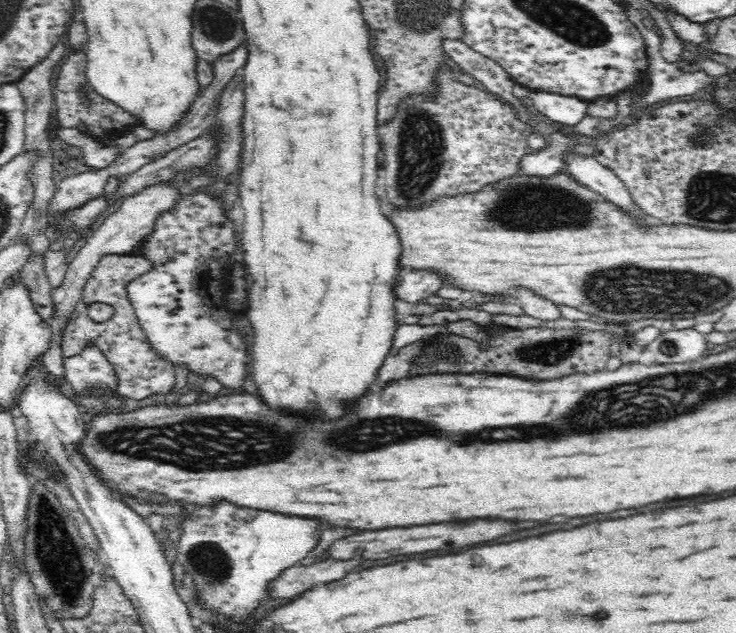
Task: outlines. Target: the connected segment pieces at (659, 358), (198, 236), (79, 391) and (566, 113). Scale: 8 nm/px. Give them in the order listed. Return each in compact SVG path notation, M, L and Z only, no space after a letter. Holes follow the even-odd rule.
M694 327L661 331L646 346L644 352L650 352L652 360L660 364L698 360L700 356L704 356L704 350L706 350L704 336Z
M204 191L196 192L180 199L178 205L172 210L164 211L155 222L153 233L144 240L142 251L148 260L154 263L154 270L129 284L129 297L140 324L145 329L148 339L161 352L170 365L185 363L187 368L196 373L211 375L229 388L243 386L243 377L246 374L243 338L236 334L232 321L228 317L229 311L222 305L222 272L228 262L229 253L234 252L237 245L234 241L234 229L228 217L222 213L219 202L213 197L207 196ZM200 276L208 276L212 279L212 294L204 290L206 282L198 279Z
M85 348L76 356L61 359L62 376L72 384L77 395L91 396L90 388L112 388L116 386L116 378L112 375L112 367L106 363L104 354L96 348Z
M530 89L528 98L534 108L548 119L564 125L576 125L584 117L584 103L577 97L544 89Z

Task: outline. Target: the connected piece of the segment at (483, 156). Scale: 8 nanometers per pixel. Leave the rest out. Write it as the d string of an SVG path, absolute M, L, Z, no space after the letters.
M447 74L440 76L442 94L435 101L410 98L399 104L394 122L390 122L377 136L385 140L387 149L383 154L382 178L390 203L406 205L432 200L437 195L456 195L476 189L478 184L518 174L521 172L523 156L536 150L529 146L527 138L531 132L529 124L522 122L514 113L513 105L483 87L465 86Z

